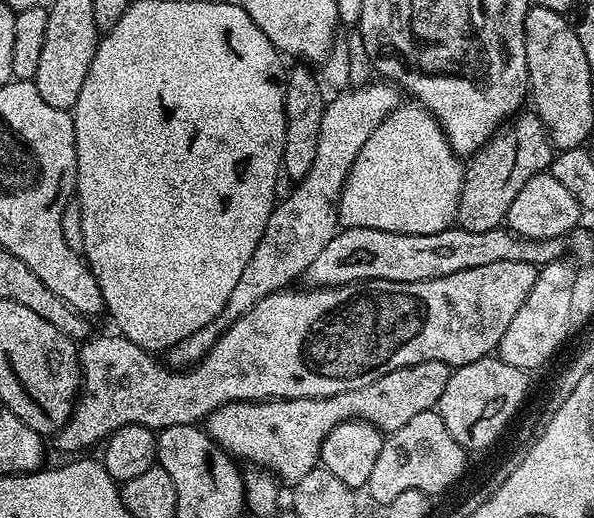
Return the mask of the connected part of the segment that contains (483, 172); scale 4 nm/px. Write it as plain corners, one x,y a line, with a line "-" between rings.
534,112
524,113
517,113
505,122
483,148
467,159
456,213
456,222
463,230
490,232
501,229
505,225
514,196
522,192
522,184
551,167
554,147
548,141
544,125

